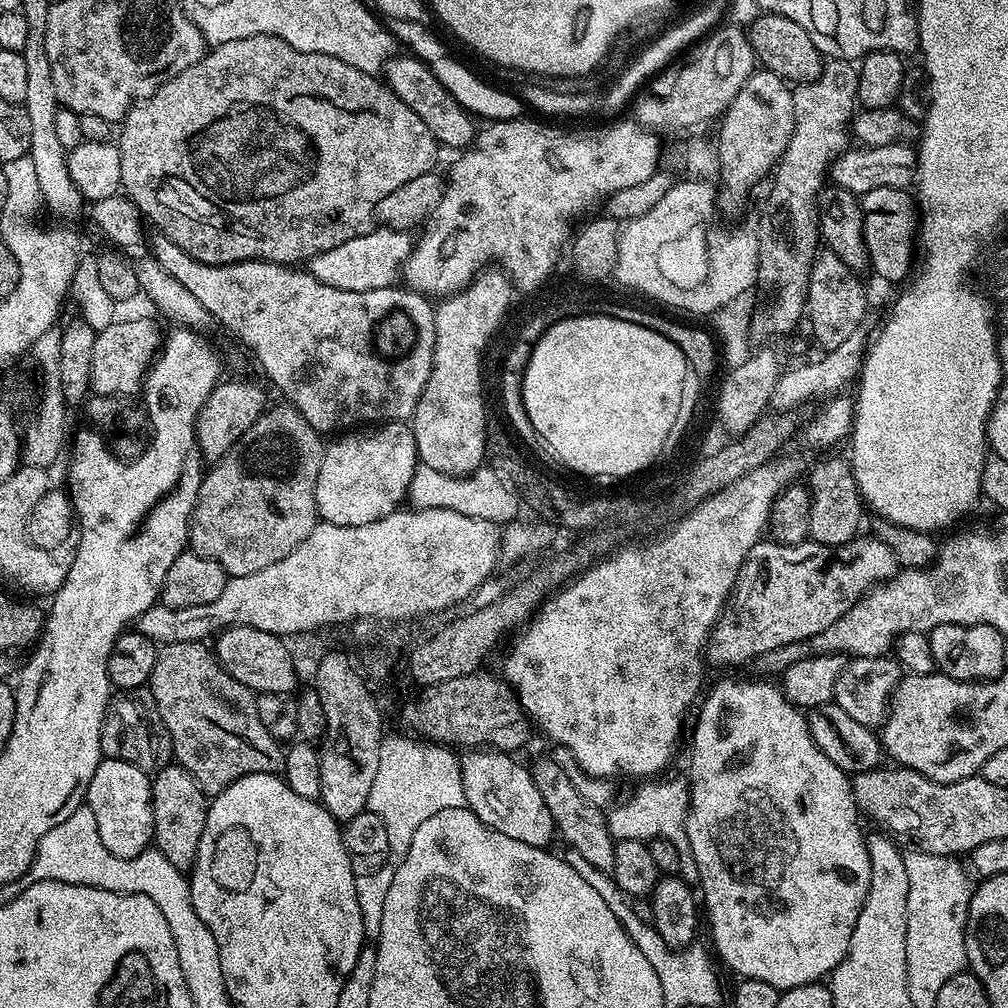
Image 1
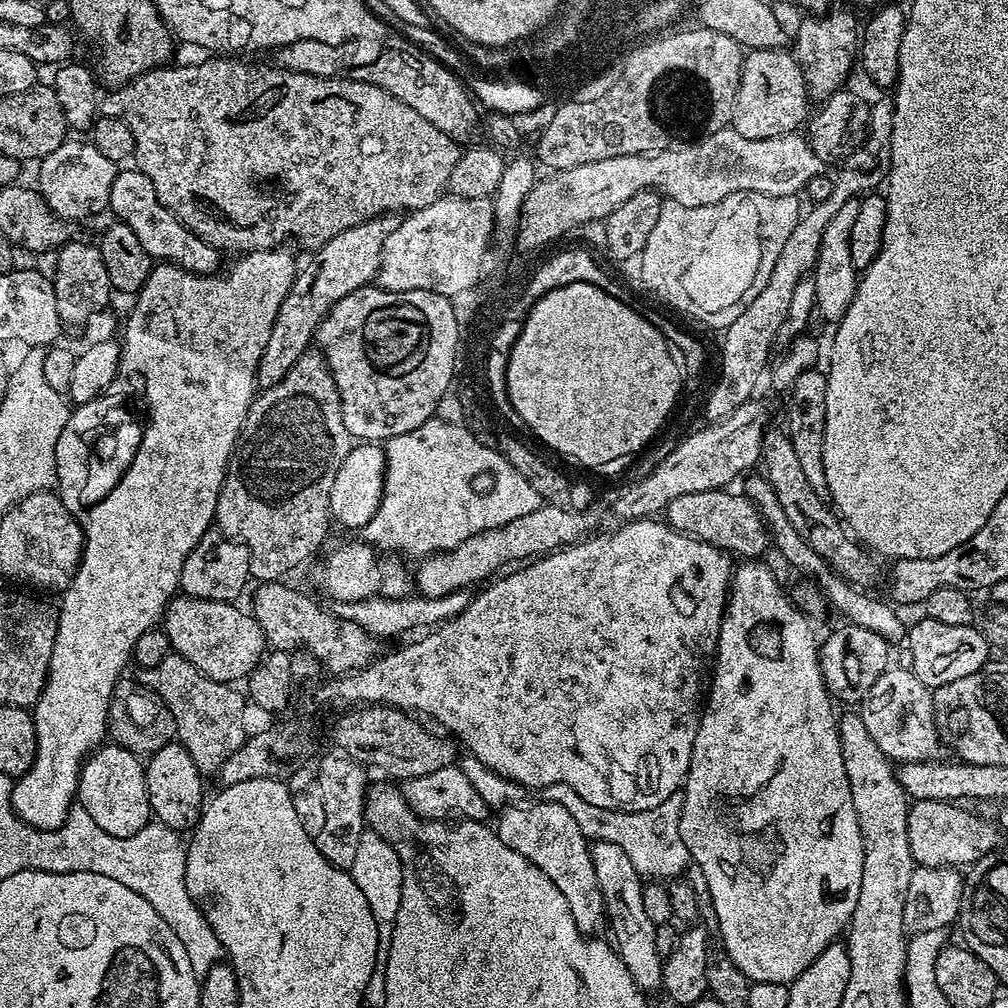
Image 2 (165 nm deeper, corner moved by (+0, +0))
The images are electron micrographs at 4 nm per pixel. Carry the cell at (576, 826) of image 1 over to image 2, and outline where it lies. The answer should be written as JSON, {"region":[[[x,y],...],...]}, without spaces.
{"region":[[[593,839],[590,849],[594,874],[598,878],[598,886],[604,899],[606,924],[612,927],[611,939],[614,941],[616,953],[620,955],[640,989],[659,989],[664,979],[664,961],[662,951],[656,945],[657,925],[652,924],[650,918],[646,918],[646,906],[642,906],[644,884],[641,874],[632,865],[630,858],[626,858],[626,850],[622,850],[622,846],[614,846],[614,842]]]}

